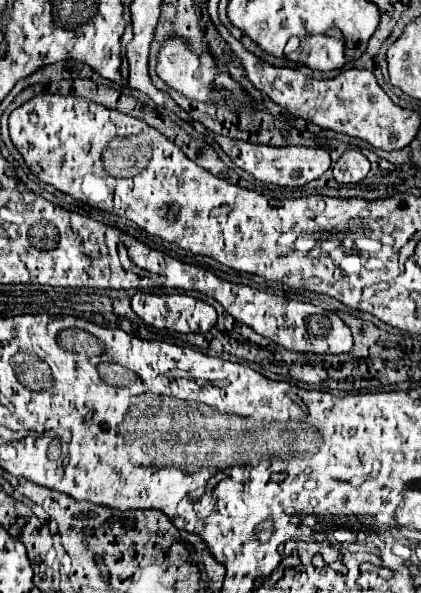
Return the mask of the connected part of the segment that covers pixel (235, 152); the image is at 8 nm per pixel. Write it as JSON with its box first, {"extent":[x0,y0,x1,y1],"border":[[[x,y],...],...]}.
{"extent":[215,134,331,186],"border":[[[215,134],[217,144],[229,154],[229,158],[243,168],[245,172],[253,174],[261,182],[279,184],[279,186],[303,186],[315,178],[319,178],[323,172],[331,167],[331,157],[323,148],[307,148],[307,146],[265,146],[265,144],[251,144],[243,140],[233,140],[227,136]]]}

